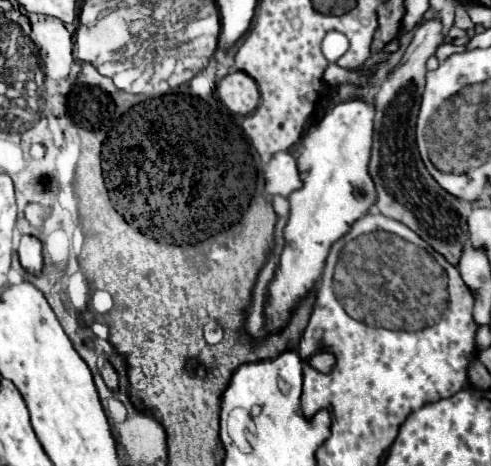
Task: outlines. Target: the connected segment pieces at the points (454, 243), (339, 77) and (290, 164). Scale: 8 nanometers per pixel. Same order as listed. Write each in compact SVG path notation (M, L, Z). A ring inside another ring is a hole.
M423 21L417 27L415 37L403 53L399 65L383 81L375 97L377 115L371 151L371 177L375 177L375 187L379 193L379 201L375 205L379 213L407 225L411 231L419 233L419 237L423 237L423 241L427 241L447 261L451 261L451 265L457 265L459 253L469 239L467 215L471 213L471 205L439 189L437 181L427 173L415 145L415 119L419 113L427 73L425 63L443 41L445 35L441 21Z
M329 63L329 67L323 73L323 81L353 81L357 85L365 83L365 77L367 77L367 73L349 71L349 69L343 69L343 67L335 65L335 63Z
M281 151L271 157L263 171L265 191L269 195L283 195L287 197L291 191L299 189L299 173L295 165L295 157Z

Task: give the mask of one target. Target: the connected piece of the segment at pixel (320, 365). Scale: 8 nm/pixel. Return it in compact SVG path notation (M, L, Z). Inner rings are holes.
M319 353L319 355L315 355L315 357L311 359L311 365L315 365L315 369L319 369L319 371L323 371L323 373L327 373L333 363L335 363L335 359L333 359L331 353Z

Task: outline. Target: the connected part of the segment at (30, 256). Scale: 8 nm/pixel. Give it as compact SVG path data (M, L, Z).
M29 235L21 237L21 243L19 243L17 253L19 253L21 265L23 265L29 273L33 273L33 275L41 273L43 257L41 257L41 241L39 241L39 239L29 237Z

